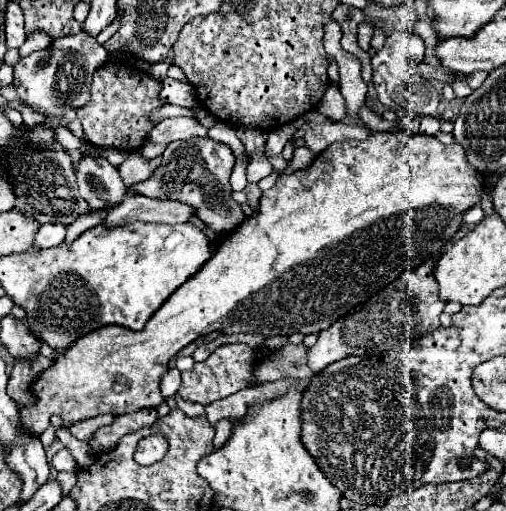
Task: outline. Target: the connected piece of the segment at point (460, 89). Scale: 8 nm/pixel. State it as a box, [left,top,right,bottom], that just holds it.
[452,75,472,99]

